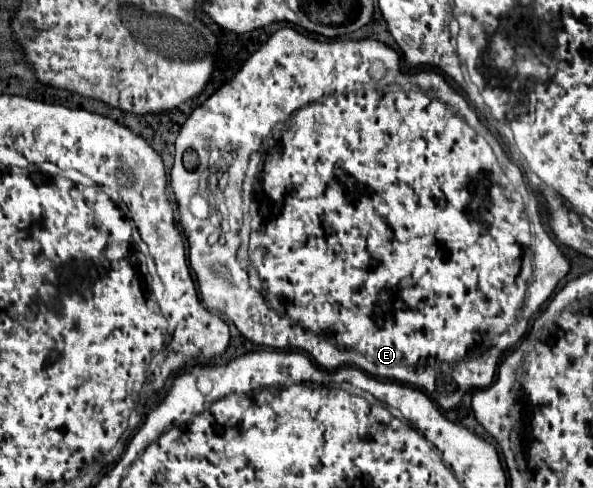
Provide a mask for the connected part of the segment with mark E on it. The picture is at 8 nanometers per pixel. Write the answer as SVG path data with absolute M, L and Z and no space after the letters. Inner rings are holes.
M280 28L280 30L278 30L278 32L274 32L274 34L272 34L272 36L270 36L270 38L268 38L268 40L266 40L266 42L264 42L264 44L262 44L262 46L260 46L260 48L258 48L258 50L256 50L256 52L254 52L254 54L252 54L252 56L250 56L250 58L248 58L248 62L246 62L246 64L244 64L244 66L242 66L242 68L240 68L240 70L238 70L238 72L236 72L236 76L234 76L234 78L232 78L232 80L228 80L228 82L226 82L226 84L224 84L224 86L222 86L222 88L220 88L220 90L218 90L218 92L214 92L214 94L212 94L212 96L210 96L210 98L208 98L208 100L206 100L206 102L202 102L202 104L200 104L200 106L198 106L198 108L196 108L196 110L194 110L194 112L192 112L192 114L190 114L190 116L188 116L188 118L186 118L186 122L184 122L184 124L182 124L182 128L180 128L180 134L178 134L178 138L176 138L176 142L174 142L174 144L176 144L176 160L174 160L174 168L172 168L172 172L170 172L170 176L172 176L172 182L170 182L170 186L172 186L172 192L174 192L174 196L176 196L176 200L178 200L178 204L180 204L180 228L182 228L182 230L184 230L184 232L186 232L186 238L188 238L188 244L190 244L190 268L192 268L192 272L194 272L194 274L196 274L196 282L198 282L198 292L200 292L200 296L202 296L202 302L204 302L204 306L206 306L206 308L208 308L208 310L212 310L212 312L218 312L218 314L226 314L226 316L228 316L228 318L230 318L230 320L232 320L232 322L234 322L234 324L236 324L236 328L238 328L238 330L240 330L240 332L242 332L242 336L246 336L246 338L248 338L248 340L250 340L250 342L254 342L254 344L264 344L264 346L270 346L270 348L284 348L284 350L290 350L290 348L296 348L296 350L304 350L304 352L308 352L308 354L310 354L310 356L312 356L312 358L314 358L314 360L316 360L316 364L318 364L318 366L322 366L322 368L324 368L324 370L336 370L336 368L340 368L340 366L356 366L356 368L360 368L360 370L364 370L364 372L368 372L368 374L372 374L372 376L378 376L378 378L390 378L390 380L396 380L396 382L404 382L404 384L412 384L412 386L416 386L416 388L420 388L420 390L424 390L424 392L426 392L426 394L428 394L428 396L430 396L430 398L432 398L432 400L434 400L434 402L436 402L436 404L438 404L438 406L440 406L440 408L442 408L442 410L450 410L450 408L454 408L454 406L456 406L456 404L458 404L458 402L460 402L460 400L462 400L462 396L464 396L464 394L466 394L466 392L468 392L468 390L474 390L474 388L486 388L486 386L490 386L490 384L492 384L492 380L494 380L494 374L496 374L496 368L498 368L498 362L500 362L500 356L502 356L502 354L504 354L504 352L506 352L506 350L508 350L508 348L512 348L512 346L516 346L516 342L520 342L520 338L522 338L522 336L524 336L524 334L526 334L526 330L528 330L528 322L530 322L530 316L534 316L534 314L536 314L536 312L538 312L538 308L540 308L540 306L542 306L542 302L544 302L544 300L548 300L548 296L550 296L550 294L552 294L552 292L554 292L554 290L556 290L556 284L558 284L558 282L560 282L560 280L562 280L562 278L564 278L564 276L566 276L566 274L568 274L568 270L570 270L570 262L568 262L568 258L566 258L566 256L564 256L564 254L562 254L562 252L560 252L560 248L558 248L558 246L556 246L556 242L554 242L554 240L552 240L552 236L550 236L550 234L548 234L548 232L546 232L546 226L544 226L544 224L542 224L542 210L540 210L540 200L538 200L538 196L536 196L536 194L534 194L534 192L532 192L532 190L528 190L528 188L526 188L526 184L524 184L524 176L522 176L522 172L520 172L520 168L518 168L518 166L516 166L516 164L514 164L514 162L512 162L512 160L510 160L510 158L508 158L508 156L506 156L506 154L504 154L504 150L502 150L502 148L500 148L500 144L498 144L498 142L496 142L496 138L494 138L494 136L492 136L492 134L490 134L490 132L488 132L488 128L486 128L486 126L484 126L484 124L482 124L482 122L480 122L480 120L478 120L478 116L476 116L476 112L474 112L474 109L473 109L473 108L472 108L472 106L471 106L471 105L470 105L470 104L469 104L469 103L468 103L468 102L466 102L466 101L467 101L467 99L466 99L466 97L464 97L464 95L463 95L463 94L462 94L462 93L461 93L461 92L460 92L460 91L459 91L459 90L457 90L457 89L455 89L455 88L454 88L454 87L452 87L452 86L451 86L451 85L450 85L450 83L449 83L449 82L446 82L446 78L445 78L445 76L444 76L444 75L443 75L443 74L441 74L441 73L440 73L440 72L438 72L438 71L437 71L437 70L432 70L432 69L431 69L431 70L429 70L429 71L428 71L428 70L425 70L425 69L422 69L422 70L419 70L419 71L421 71L421 72L416 72L416 71L408 71L408 72L404 72L404 74L402 74L402 64L400 64L400 56L398 56L398 54L396 54L396 50L392 50L392 48L388 48L388 46L386 46L386 44L382 44L382 42L378 42L378 40L360 40L360 42L346 42L346 40L334 40L334 42L318 42L318 40L314 40L314 38L310 38L310 36L306 36L306 34L302 34L302 32L298 32L298 30L294 30L294 28ZM186 150L196 150L196 154L198 154L198 158L200 158L200 166L198 166L198 168L196 168L196 170L186 170L186 168L184 168L184 164L182 164L182 156L184 156L184 152L186 152ZM212 150L218 150L218 152L222 152L222 158L240 158L240 166L248 166L248 169L247 169L247 175L246 175L246 168L238 168L238 160L234 160L234 168L230 168L230 160L222 160L222 164L218 164L218 168L210 168L210 176L206 176L206 180L202 180L202 172L204 172L204 170L208 170L208 166L210 166L210 154L212 154ZM263 161L264 161L264 182L262 182L262 184L260 184L260 198L258 198L258 200L254 200L254 206L252 206L252 208L250 208L250 207L249 207L249 206L250 206L250 203L251 203L251 201L252 201L252 200L253 200L253 191L252 191L252 190L253 190L253 188L254 188L254 185L255 185L255 183L256 183L256 180L257 180L257 177L258 177L258 174L259 174L259 172L260 172L260 168L261 168L261 165L262 165L262 163L263 163ZM522 198L524 198L524 202L526 202L526 204L530 204L530 220L528 220L528 214L526 214L526 204L524 204L524 202L522 202ZM249 208L250 208L250 214L252 214L252 236L250 236L250 266L246 266L246 264L240 264L240 262L238 262L238 256L236 256L236 252L238 252L238 248L240 248L240 236L238 236L238 230L240 230L240 226L243 226L243 223L244 223L244 222L246 222L246 221L248 221L248 219L249 219L249 218L250 218L250 215L249 215ZM526 248L528 248L528 250L530 250L530 252L532 252L532 256L530 256L530 258L532 258L532 262L530 262L530 270L526 270L526 268L524 268L524 266L522 266L522 256L524 256L524 252L526 252Z

